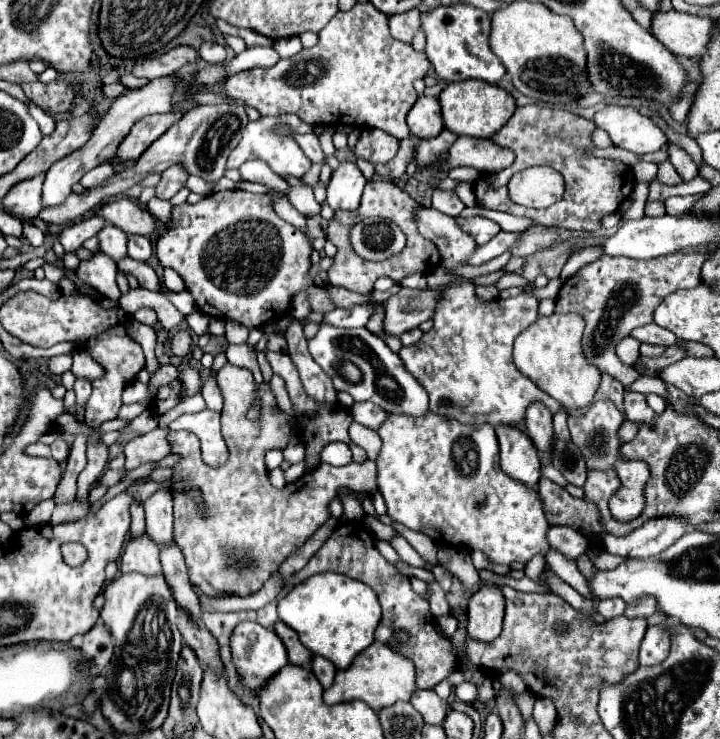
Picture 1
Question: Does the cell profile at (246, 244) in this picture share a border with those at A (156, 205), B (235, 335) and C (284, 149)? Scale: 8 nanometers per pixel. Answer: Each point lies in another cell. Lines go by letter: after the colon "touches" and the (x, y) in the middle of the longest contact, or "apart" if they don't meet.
A: touches (170, 215)
B: touches (239, 323)
C: apart

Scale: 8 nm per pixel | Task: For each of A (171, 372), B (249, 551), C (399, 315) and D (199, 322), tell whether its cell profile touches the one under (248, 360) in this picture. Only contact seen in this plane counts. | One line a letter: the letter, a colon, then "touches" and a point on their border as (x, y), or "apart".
A: apart
B: touches (248, 369)
C: apart
D: apart

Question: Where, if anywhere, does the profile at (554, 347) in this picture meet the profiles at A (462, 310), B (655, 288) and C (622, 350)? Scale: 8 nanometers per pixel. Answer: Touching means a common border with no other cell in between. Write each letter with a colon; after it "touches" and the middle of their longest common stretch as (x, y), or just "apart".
A: touches (525, 374)
B: touches (581, 337)
C: apart

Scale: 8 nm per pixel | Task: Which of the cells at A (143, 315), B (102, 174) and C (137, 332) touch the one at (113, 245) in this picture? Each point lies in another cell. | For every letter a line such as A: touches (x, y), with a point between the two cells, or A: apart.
A: apart
B: apart
C: apart

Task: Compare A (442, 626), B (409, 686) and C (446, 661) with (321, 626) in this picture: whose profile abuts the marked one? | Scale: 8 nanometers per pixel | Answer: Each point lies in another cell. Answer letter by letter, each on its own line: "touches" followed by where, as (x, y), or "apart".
A: apart
B: touches (356, 656)
C: touches (361, 582)

